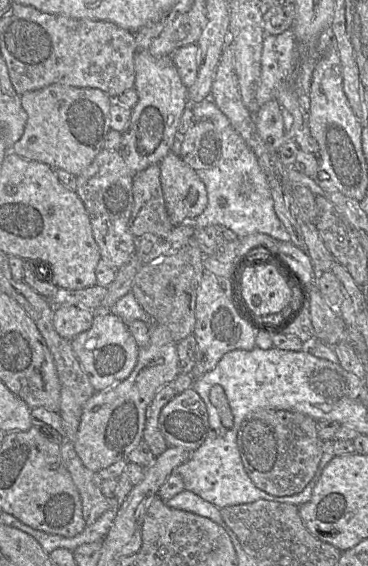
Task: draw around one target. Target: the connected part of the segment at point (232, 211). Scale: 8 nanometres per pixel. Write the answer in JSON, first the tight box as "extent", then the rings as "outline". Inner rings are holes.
{"extent":[189,98,290,241],"outline":[[[211,98],[189,106],[192,108],[195,121],[212,122],[221,139],[221,156],[217,165],[211,169],[195,170],[205,185],[208,199],[206,208],[192,222],[195,229],[221,225],[233,231],[239,238],[262,233],[278,241],[290,241],[290,235],[275,213],[270,187],[256,155],[232,127],[227,116]],[[219,198],[226,199],[225,205],[219,204]]]}

